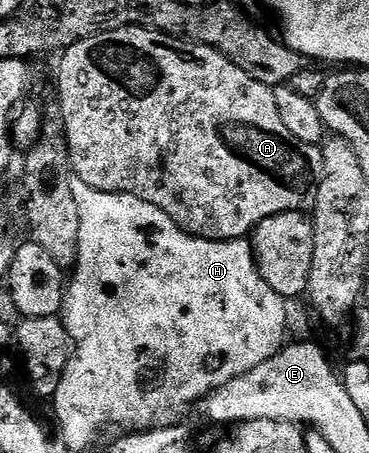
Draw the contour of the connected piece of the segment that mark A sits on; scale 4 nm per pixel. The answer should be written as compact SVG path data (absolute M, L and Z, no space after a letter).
M125 25L123 29L110 29L106 33L97 33L88 39L84 39L80 43L76 43L72 47L68 47L61 56L57 58L57 61L58 102L56 102L56 105L62 115L62 127L66 130L66 145L70 149L70 168L73 176L77 178L81 184L87 185L88 187L96 187L96 191L136 195L136 199L144 199L144 203L152 203L152 207L160 207L160 211L164 211L164 215L168 215L168 219L172 219L172 223L176 223L176 227L180 227L183 231L189 233L191 237L203 237L209 241L236 241L246 239L253 234L254 228L256 228L261 221L268 219L272 215L301 213L303 211L313 210L314 200L318 194L320 175L322 174L321 148L316 145L309 145L308 143L300 143L300 139L296 139L296 135L292 135L289 133L288 127L284 127L284 122L280 120L280 114L276 107L276 95L271 86L265 85L264 83L256 83L256 79L252 79L252 75L247 75L245 71L240 71L240 67L236 67L236 63L224 59L224 55L220 55L212 47L208 47L207 45L194 45L190 41L178 41L174 37L169 37L168 35L147 29L140 25Z

